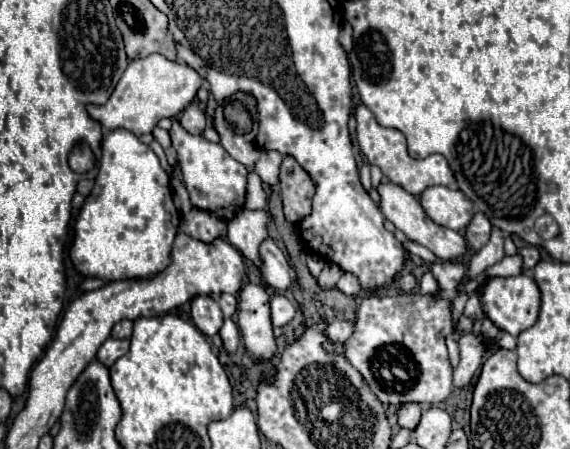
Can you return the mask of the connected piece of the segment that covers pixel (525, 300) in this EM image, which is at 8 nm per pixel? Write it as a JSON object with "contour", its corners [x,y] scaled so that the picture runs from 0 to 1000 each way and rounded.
{"contour":[[[916,608],[909,617],[870,617],[846,639],[846,688],[853,706],[881,737],[895,746],[912,746],[923,728],[933,728],[944,710],[947,693],[947,648],[930,608]]]}

